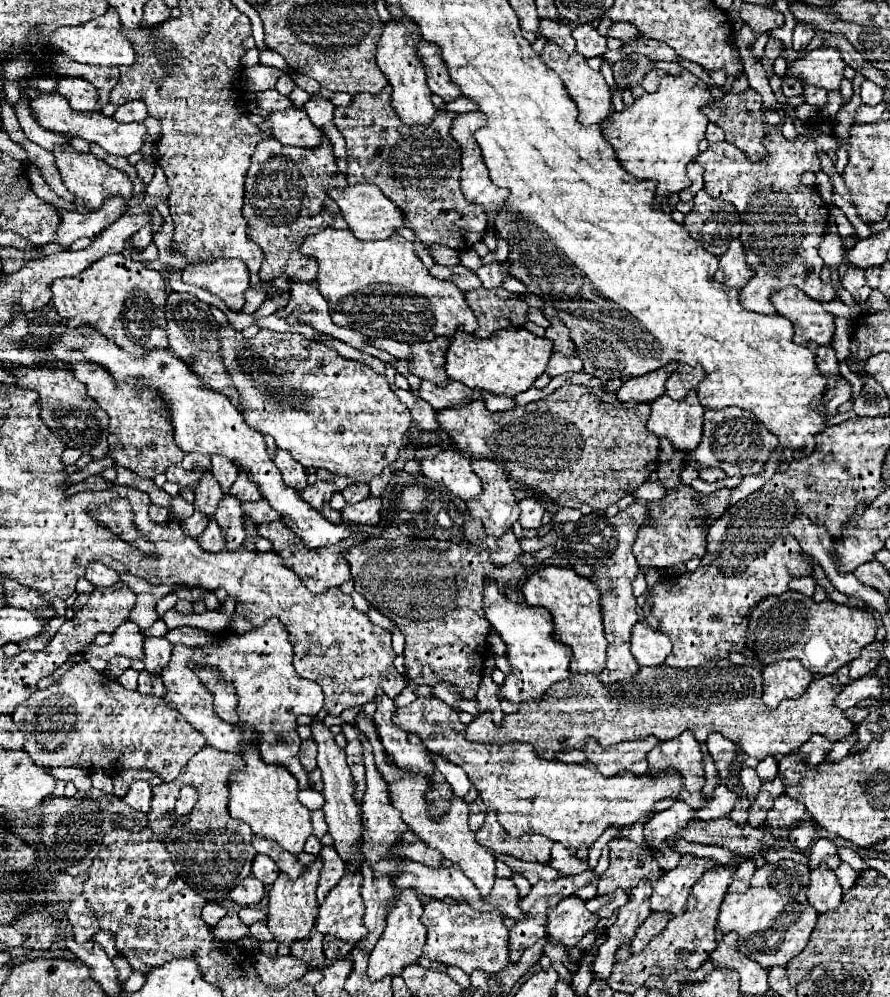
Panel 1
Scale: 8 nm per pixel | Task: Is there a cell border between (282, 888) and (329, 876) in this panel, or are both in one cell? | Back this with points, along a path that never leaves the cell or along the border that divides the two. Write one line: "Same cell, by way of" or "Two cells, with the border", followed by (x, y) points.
Two cells, with the border (318, 860), (320, 860), (320, 869), (316, 896), (319, 903)

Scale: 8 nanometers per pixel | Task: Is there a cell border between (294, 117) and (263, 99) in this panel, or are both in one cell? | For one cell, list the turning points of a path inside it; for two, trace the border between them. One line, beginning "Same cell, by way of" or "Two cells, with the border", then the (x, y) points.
Two cells, with the border (270, 112), (283, 110), (287, 107), (293, 107)

